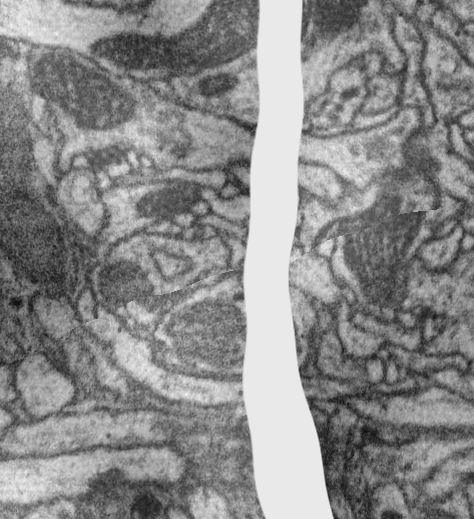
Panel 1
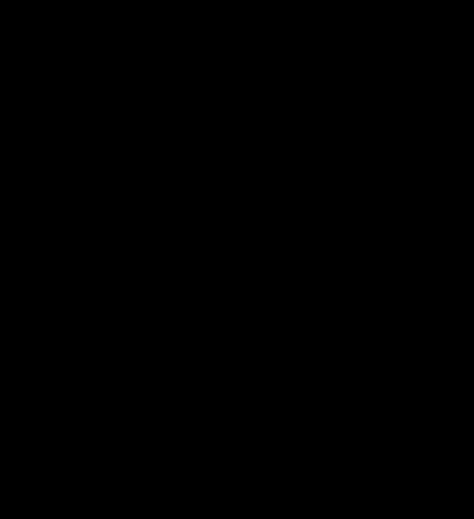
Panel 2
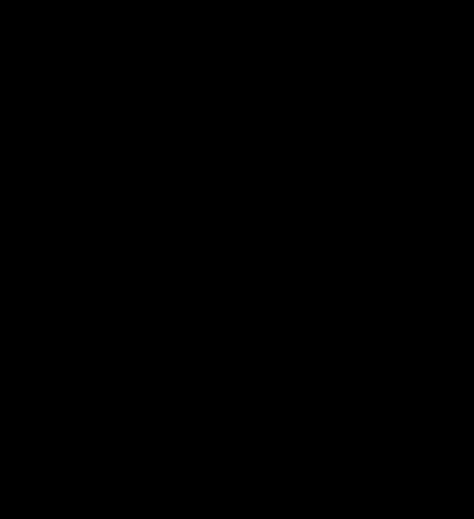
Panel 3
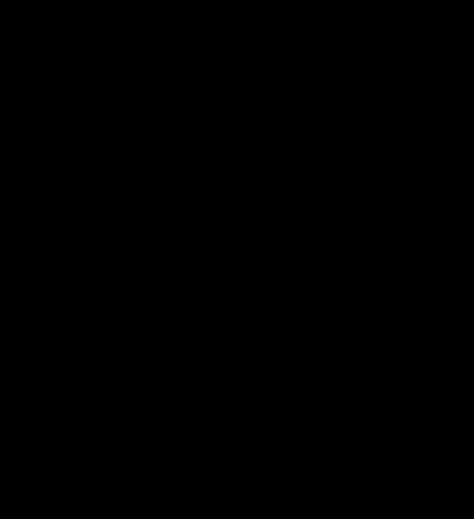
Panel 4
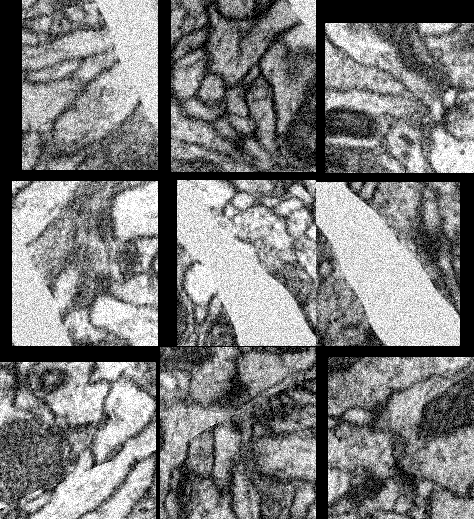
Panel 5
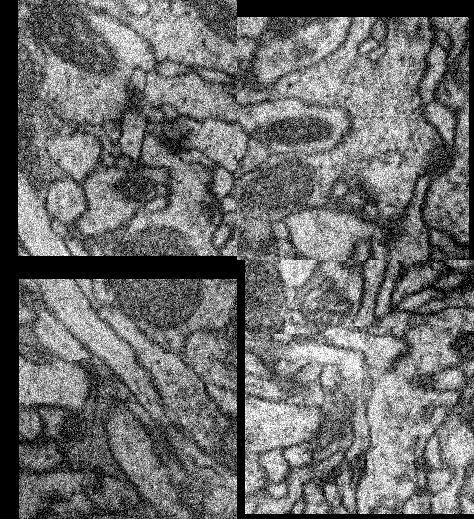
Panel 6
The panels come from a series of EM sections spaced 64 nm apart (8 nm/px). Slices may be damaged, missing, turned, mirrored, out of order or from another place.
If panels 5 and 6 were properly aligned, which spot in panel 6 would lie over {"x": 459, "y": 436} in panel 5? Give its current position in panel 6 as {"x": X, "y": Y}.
{"x": 82, "y": 79}

